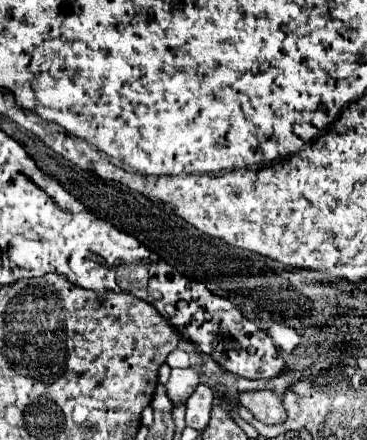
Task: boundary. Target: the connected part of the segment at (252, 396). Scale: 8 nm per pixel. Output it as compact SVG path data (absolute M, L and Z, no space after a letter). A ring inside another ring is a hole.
M271 390L241 392L239 394L239 404L245 406L263 424L281 424L287 418L281 398L277 394L273 394Z

